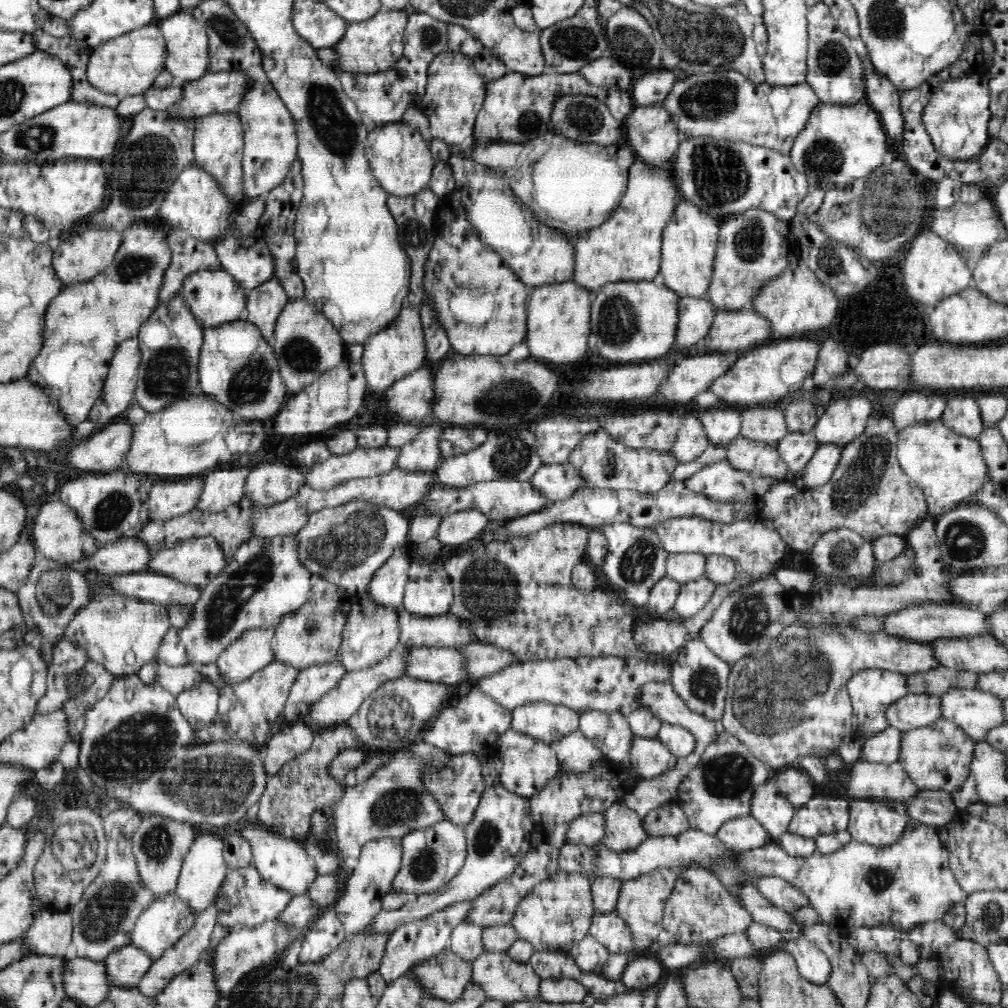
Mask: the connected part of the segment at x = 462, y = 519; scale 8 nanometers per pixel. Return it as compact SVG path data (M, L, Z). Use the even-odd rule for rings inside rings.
M478 510L460 511L458 514L445 516L440 524L436 537L443 548L458 546L464 542L474 542L490 528L489 521Z

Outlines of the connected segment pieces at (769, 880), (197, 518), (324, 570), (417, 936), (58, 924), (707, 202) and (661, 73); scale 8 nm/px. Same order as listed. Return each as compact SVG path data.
M777 876L756 877L757 890L774 906L784 909L786 912L794 912L800 908L809 906L805 896L801 895L796 888Z
M236 503L228 508L225 508L222 512L219 513L209 513L200 511L200 509L192 509L189 513L184 513L183 515L165 520L164 522L156 522L149 520L144 528L137 535L138 539L142 539L146 546L150 548L150 550L158 550L161 547L172 547L176 543L180 541L185 541L186 539L192 539L194 537L207 537L212 536L216 539L218 546L222 549L222 553L224 553L225 562L230 562L231 558L234 556L238 547L244 542L247 541L252 536L249 536L249 532L251 531L251 522L249 522L249 509L247 507L247 503Z
M364 500L344 503L312 513L293 536L297 562L313 575L330 582L348 594L366 596L371 578L396 546L409 548L409 520L403 511L378 507Z
M462 901L451 904L441 911L433 912L430 916L420 920L406 922L398 926L389 937L381 958L379 973L389 984L406 974L410 969L421 962L436 956L442 950L448 948L450 934L455 926L463 922L463 917L469 909L469 902Z
M44 910L36 916L22 939L30 954L64 957L66 947L72 942L72 932L69 911Z
M710 136L682 138L672 173L682 199L720 220L743 213L752 207L772 212L779 219L791 220L797 215L796 207L813 190L804 174L794 167L790 156L782 155L772 148L753 146L740 141L716 140Z
M660 68L648 73L648 76L633 81L629 93L632 98L633 108L646 105L662 104L668 96L672 86L684 78L680 70Z

